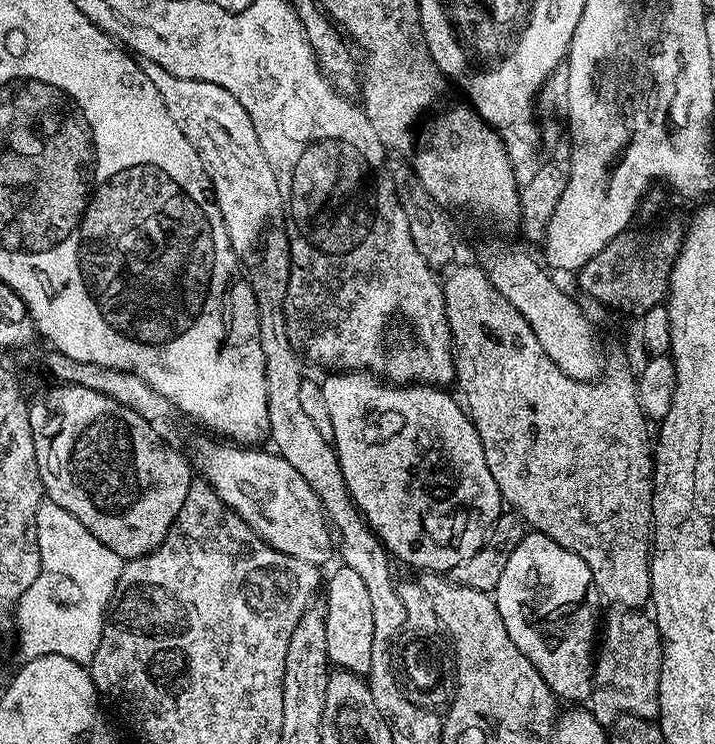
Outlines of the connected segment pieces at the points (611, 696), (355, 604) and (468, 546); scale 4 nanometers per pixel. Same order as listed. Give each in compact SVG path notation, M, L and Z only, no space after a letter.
M612 610L608 621L603 621L602 635L598 640L598 651L594 656L592 674L592 695L590 711L592 717L600 724L610 726L620 716L640 716L643 720L656 720L660 715L658 706L658 678L662 670L662 646L660 631L656 628L655 619L651 615L643 616L640 610Z
M343 566L332 577L327 577L323 589L324 617L326 618L326 650L329 661L337 669L367 674L370 670L370 650L374 646L374 614L370 607L370 594L359 574Z
M345 371L343 374L332 374L328 381L320 384L322 394L326 398L326 406L330 406L330 422L334 422L334 447L336 457L340 460L344 481L348 493L360 509L360 515L368 521L368 527L380 537L380 543L393 557L396 556L404 564L419 570L447 570L458 566L458 562L466 562L470 554L474 554L484 545L484 537L488 535L490 526L495 524L502 514L502 501L498 482L494 482L494 474L490 474L490 466L486 466L486 454L482 450L482 442L478 438L478 430L472 425L467 411L458 403L455 395L447 396L440 386L413 384L411 386L389 386L367 372Z

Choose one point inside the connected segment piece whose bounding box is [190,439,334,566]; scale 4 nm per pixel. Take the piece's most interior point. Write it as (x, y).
(263, 489)

